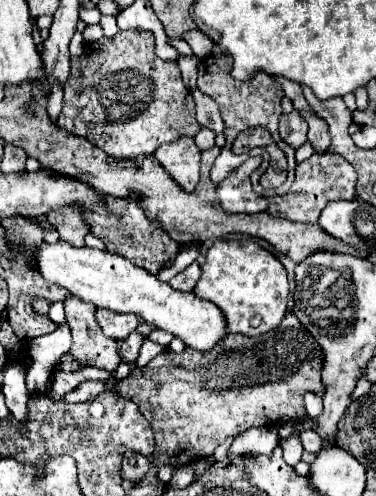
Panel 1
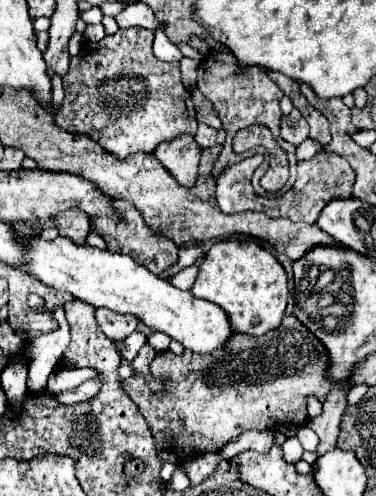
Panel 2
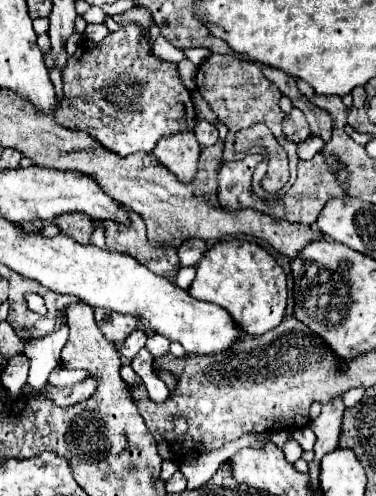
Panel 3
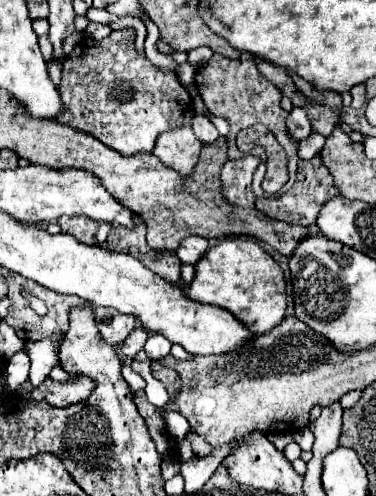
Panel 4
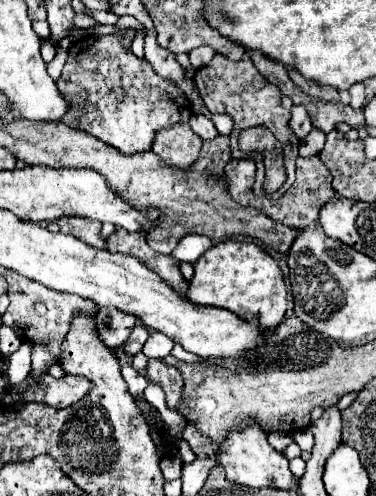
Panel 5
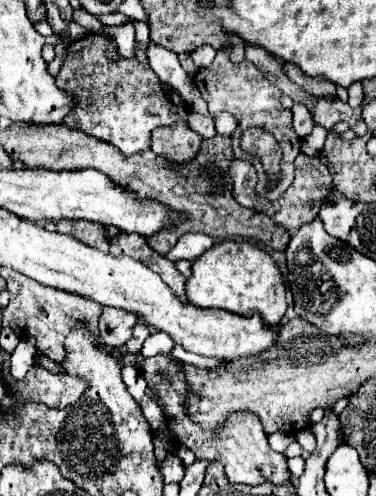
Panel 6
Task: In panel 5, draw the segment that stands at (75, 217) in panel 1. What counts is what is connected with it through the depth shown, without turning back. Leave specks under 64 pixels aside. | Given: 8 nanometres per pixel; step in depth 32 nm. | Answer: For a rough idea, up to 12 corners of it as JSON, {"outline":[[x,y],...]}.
{"outline":[[58,220],[60,232],[94,248],[106,248],[100,224],[92,220]]}

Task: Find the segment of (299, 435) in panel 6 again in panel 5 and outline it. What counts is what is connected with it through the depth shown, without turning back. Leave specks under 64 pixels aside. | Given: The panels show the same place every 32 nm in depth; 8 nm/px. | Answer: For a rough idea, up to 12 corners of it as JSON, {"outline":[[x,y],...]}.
{"outline":[[308,428],[293,433],[302,450],[312,450],[314,436]]}

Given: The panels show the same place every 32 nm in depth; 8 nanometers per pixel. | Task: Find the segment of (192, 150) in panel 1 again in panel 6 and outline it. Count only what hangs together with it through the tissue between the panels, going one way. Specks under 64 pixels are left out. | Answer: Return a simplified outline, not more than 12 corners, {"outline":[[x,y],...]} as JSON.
{"outline":[[184,122],[152,132],[152,152],[188,164],[202,138]]}

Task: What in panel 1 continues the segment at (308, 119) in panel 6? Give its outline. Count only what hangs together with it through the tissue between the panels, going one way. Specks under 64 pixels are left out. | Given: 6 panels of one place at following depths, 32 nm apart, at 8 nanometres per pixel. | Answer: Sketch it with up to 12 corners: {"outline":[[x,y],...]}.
{"outline":[[298,110],[280,116],[278,132],[288,146],[306,142],[308,124]]}

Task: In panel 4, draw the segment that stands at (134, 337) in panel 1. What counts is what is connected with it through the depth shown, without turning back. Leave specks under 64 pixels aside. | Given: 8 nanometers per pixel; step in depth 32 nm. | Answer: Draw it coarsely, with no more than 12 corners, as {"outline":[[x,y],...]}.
{"outline":[[144,328],[136,330],[120,346],[128,358],[144,348],[148,334]]}

